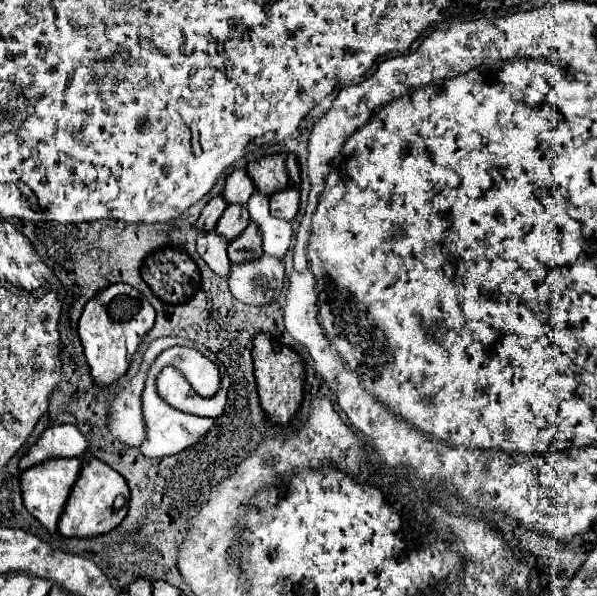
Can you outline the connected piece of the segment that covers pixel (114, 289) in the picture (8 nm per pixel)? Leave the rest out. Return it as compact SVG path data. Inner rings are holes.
M112 284L98 292L92 300L88 300L78 324L78 334L94 382L108 386L122 374L126 374L132 354L138 350L138 344L142 342L146 332L154 326L154 316L156 312L142 296L142 292L128 284Z

